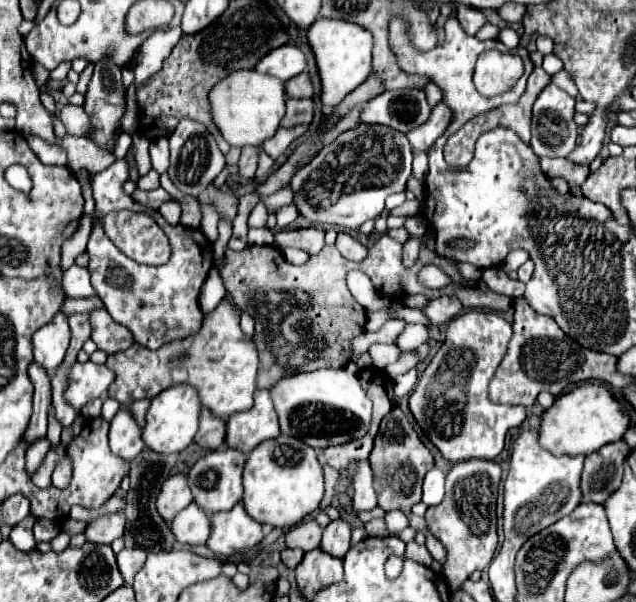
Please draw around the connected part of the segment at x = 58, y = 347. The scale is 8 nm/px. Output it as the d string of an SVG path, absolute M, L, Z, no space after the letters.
M57 312L51 324L45 324L33 334L33 346L35 346L35 362L39 362L49 374L63 362L63 356L69 346L69 326L67 318Z

